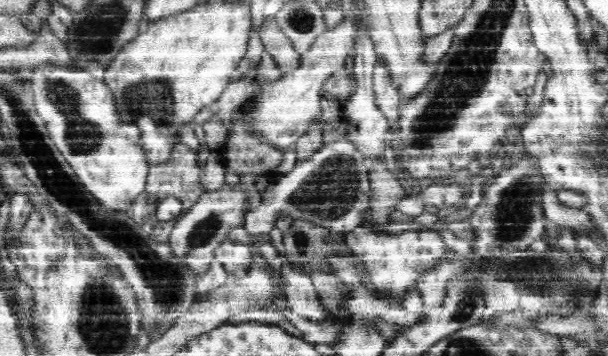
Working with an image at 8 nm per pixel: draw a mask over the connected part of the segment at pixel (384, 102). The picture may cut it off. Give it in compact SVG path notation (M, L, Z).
M378 59L374 65L372 80L373 90L375 90L375 104L389 120L389 130L391 130L398 118L398 109L402 97L399 90L393 86L391 74L387 71L387 66L383 64L383 60Z

